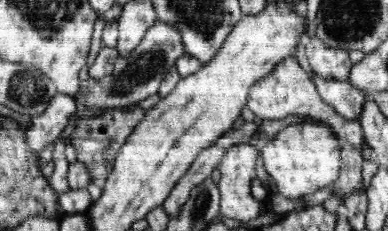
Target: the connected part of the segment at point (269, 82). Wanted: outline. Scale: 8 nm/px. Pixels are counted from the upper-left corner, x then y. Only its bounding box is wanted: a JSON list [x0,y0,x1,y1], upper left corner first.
[247,58,364,152]

